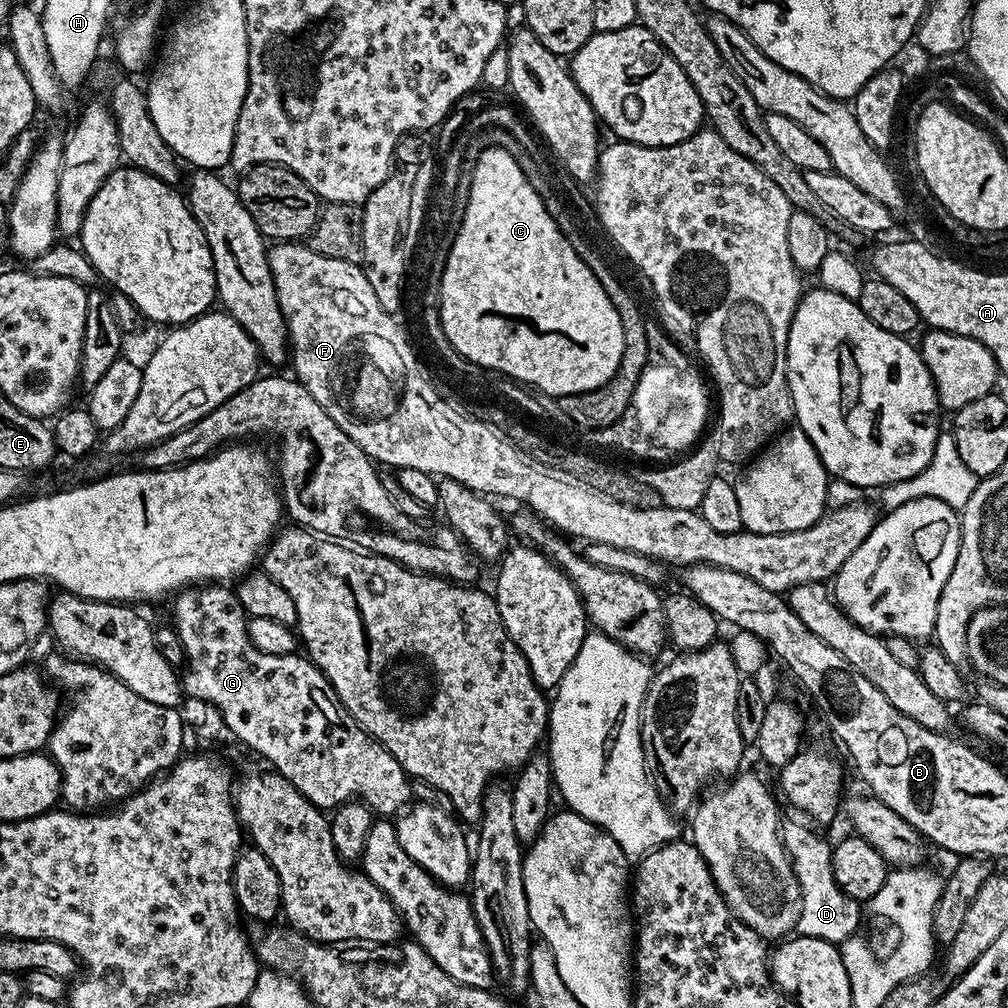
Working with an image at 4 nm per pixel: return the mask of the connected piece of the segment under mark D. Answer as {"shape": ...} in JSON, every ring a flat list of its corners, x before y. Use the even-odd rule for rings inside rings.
{"shape":[[788,819,781,823,781,840,799,882,800,916,795,931,801,936,841,944,859,931,861,905,859,901,845,895,834,882,831,843,828,844,816,834,817,829,813,825,803,823]]}

